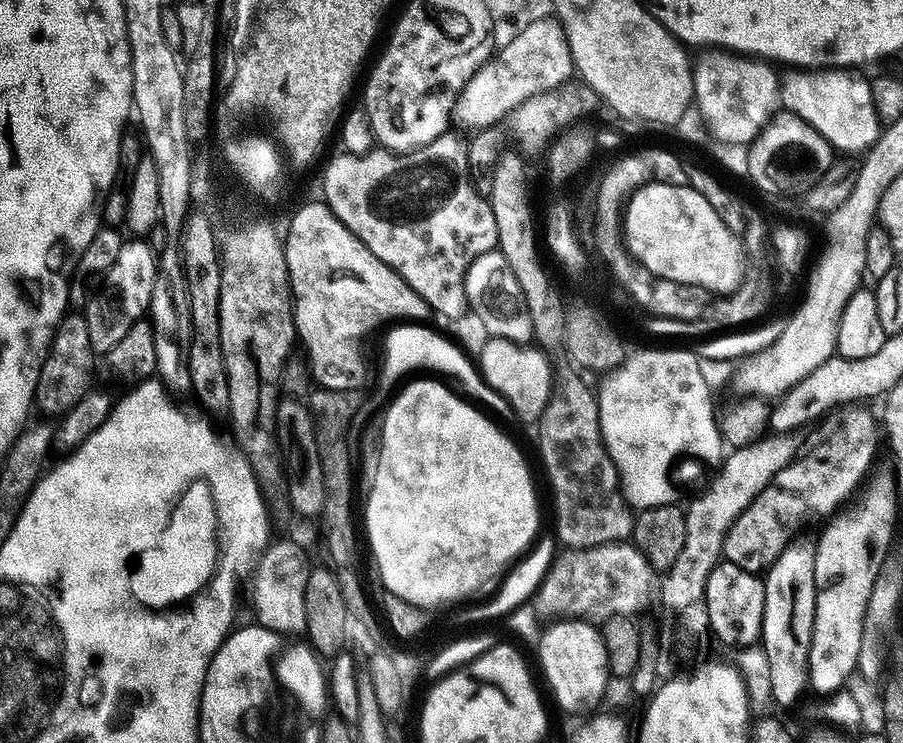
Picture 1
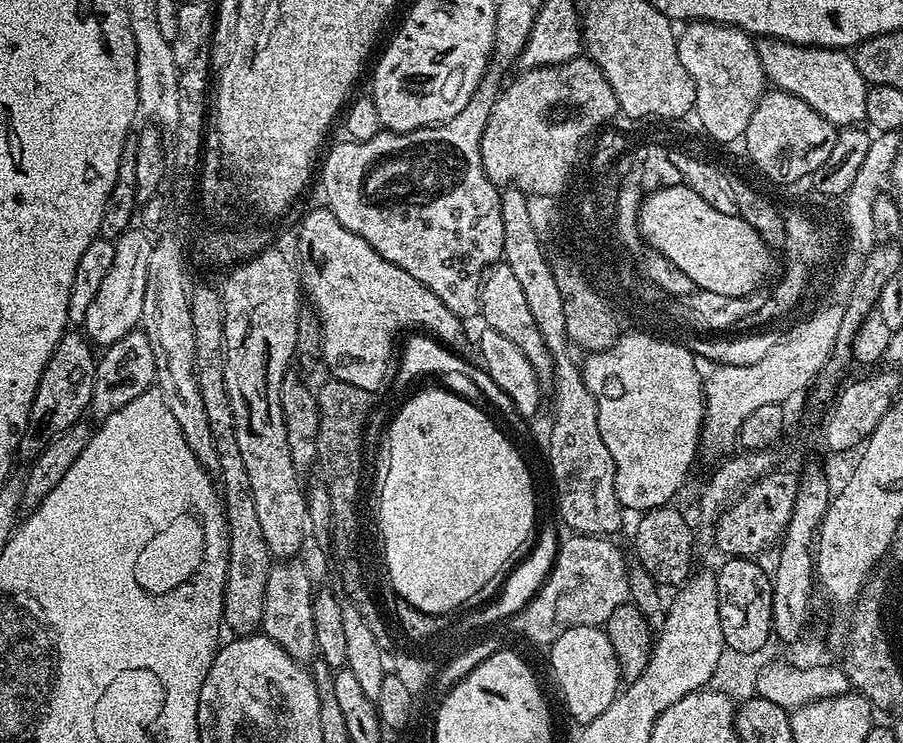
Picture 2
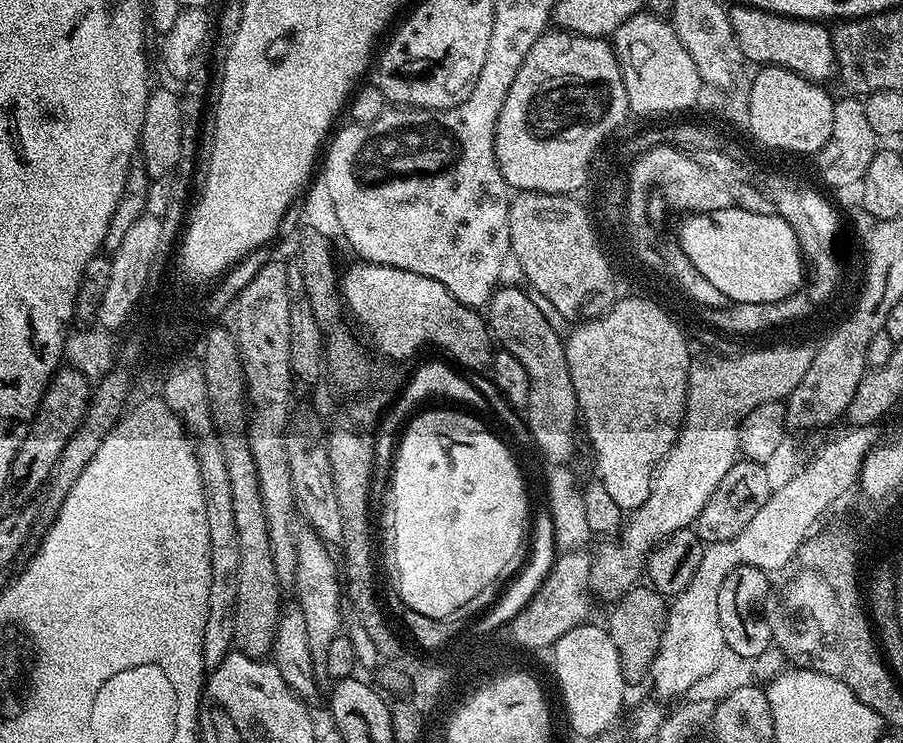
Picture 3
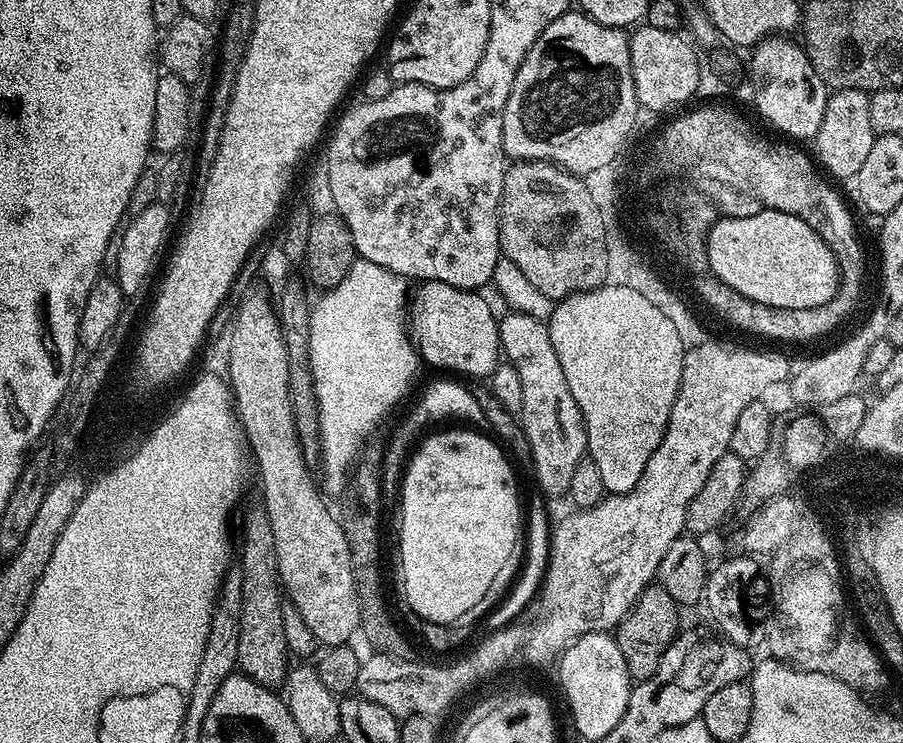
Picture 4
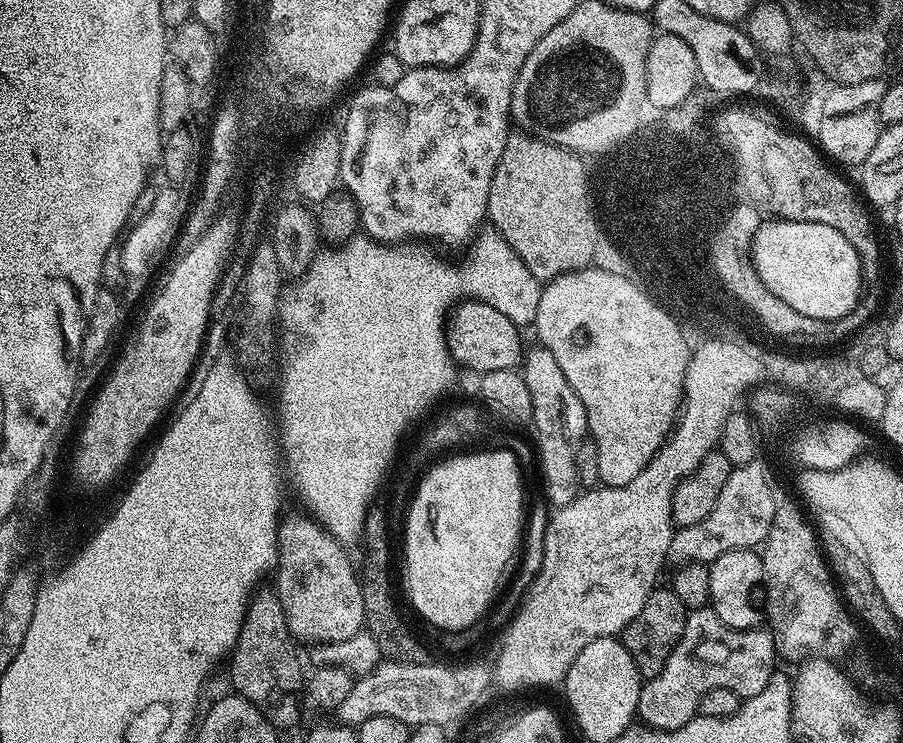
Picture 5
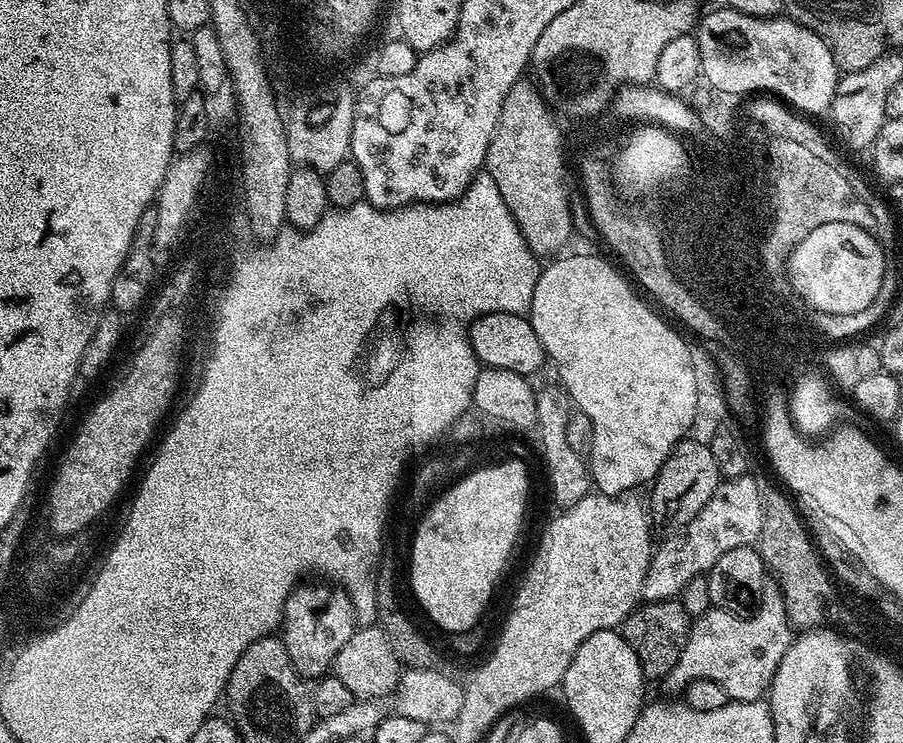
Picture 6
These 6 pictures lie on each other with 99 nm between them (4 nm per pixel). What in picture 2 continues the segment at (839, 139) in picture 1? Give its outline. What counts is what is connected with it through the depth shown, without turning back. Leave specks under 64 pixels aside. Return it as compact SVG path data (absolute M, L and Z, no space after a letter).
M760 38L755 43L765 78L773 89L802 98L806 106L818 110L822 118L834 125L856 126L864 120L869 85L858 74L856 61L847 51L791 44L775 38Z

